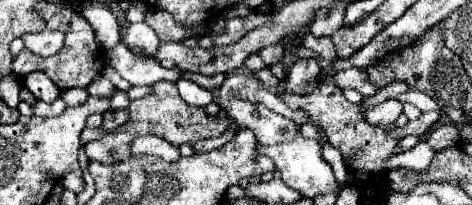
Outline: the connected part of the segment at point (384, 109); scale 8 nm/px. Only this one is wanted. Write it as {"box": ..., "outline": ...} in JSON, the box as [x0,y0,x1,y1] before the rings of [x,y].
{"box":[366,100,402,126],"outline":[[[386,100],[370,110],[366,110],[366,122],[372,126],[390,126],[402,114],[402,102]]]}

